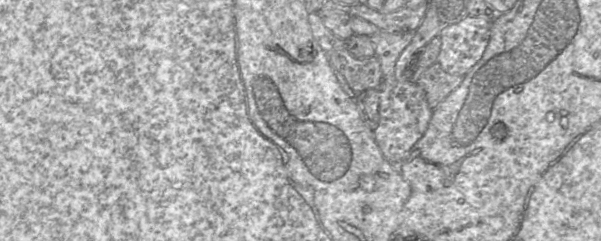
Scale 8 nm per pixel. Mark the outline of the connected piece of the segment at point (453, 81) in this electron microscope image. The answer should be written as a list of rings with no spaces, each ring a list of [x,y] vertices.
[[[439,64],[425,69],[417,78],[416,82],[426,92],[429,106],[433,109],[454,91],[463,81],[463,75],[449,74]]]

